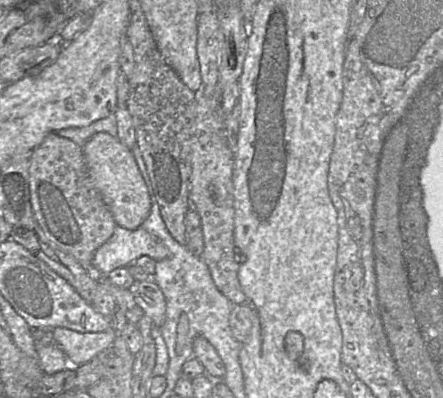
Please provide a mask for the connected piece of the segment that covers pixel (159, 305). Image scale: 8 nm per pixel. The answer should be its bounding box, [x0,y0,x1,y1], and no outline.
[130,278,166,328]

